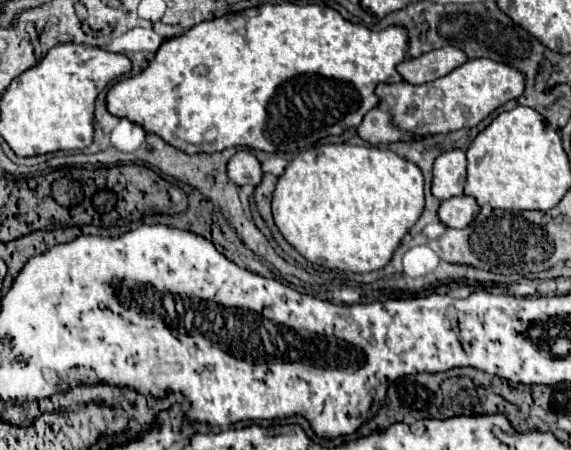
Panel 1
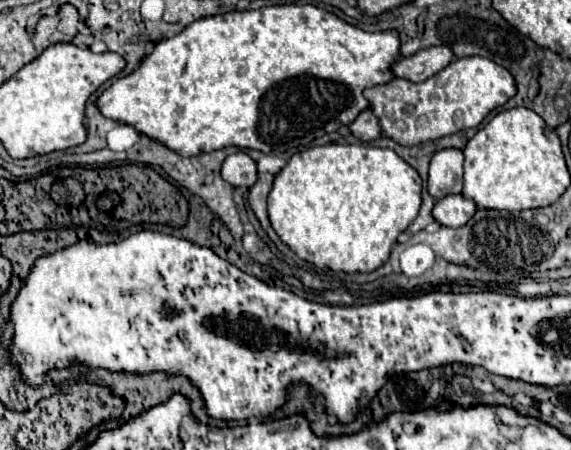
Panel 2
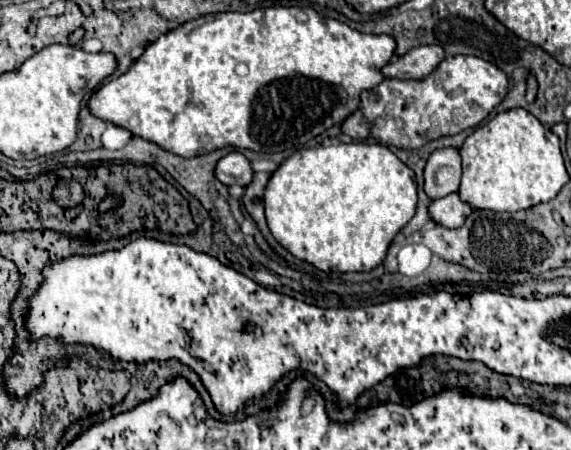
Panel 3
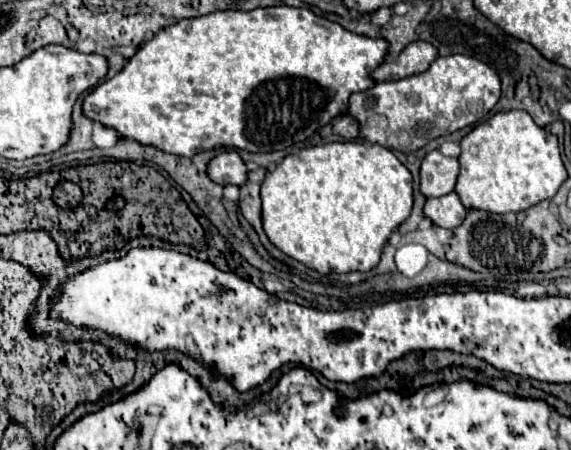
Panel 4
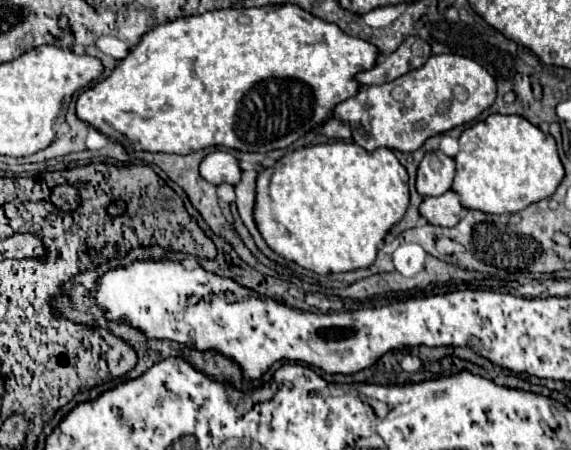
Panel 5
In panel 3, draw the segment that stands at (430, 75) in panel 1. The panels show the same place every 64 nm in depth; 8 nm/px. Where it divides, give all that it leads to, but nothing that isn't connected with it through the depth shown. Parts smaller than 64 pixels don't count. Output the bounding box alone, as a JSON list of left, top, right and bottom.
[380,46,444,78]

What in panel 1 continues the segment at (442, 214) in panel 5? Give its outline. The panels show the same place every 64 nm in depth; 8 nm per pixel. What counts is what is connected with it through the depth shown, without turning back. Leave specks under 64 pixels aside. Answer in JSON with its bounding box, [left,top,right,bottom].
[438,196,478,228]

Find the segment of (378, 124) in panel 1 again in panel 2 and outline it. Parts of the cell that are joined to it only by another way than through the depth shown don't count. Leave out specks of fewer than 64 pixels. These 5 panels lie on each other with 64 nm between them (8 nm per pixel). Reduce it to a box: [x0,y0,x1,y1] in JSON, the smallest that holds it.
[350,110,380,142]

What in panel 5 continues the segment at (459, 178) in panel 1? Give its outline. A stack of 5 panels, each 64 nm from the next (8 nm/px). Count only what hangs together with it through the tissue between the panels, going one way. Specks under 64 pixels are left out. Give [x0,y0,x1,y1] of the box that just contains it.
[416,150,454,196]

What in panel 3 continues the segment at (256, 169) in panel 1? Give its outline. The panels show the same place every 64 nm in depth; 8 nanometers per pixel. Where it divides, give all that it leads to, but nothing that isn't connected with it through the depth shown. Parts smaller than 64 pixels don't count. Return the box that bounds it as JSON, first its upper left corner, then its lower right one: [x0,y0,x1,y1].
[216,152,252,186]

